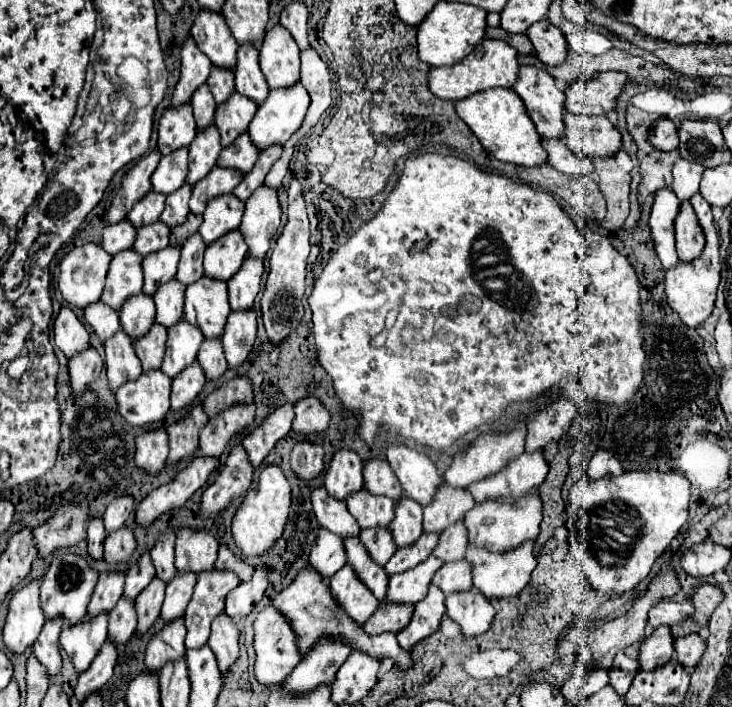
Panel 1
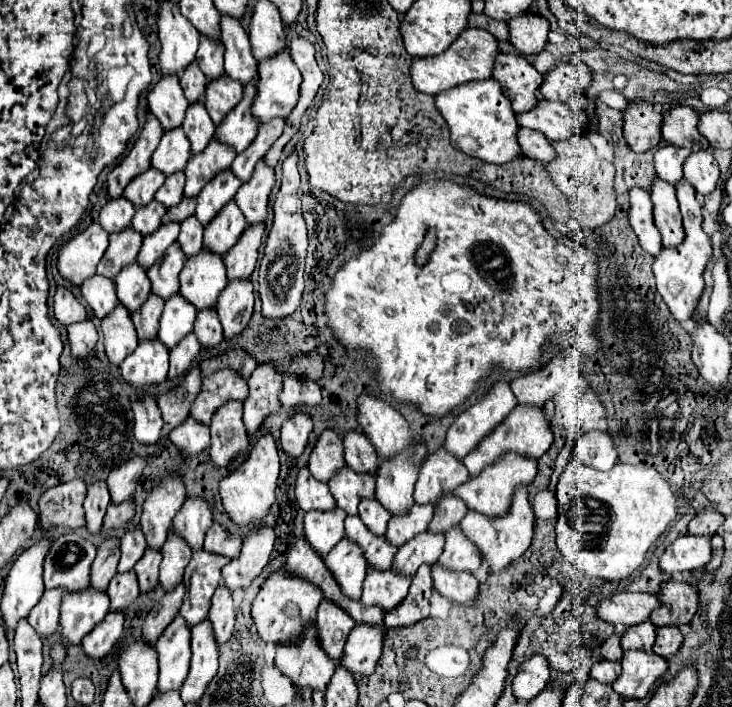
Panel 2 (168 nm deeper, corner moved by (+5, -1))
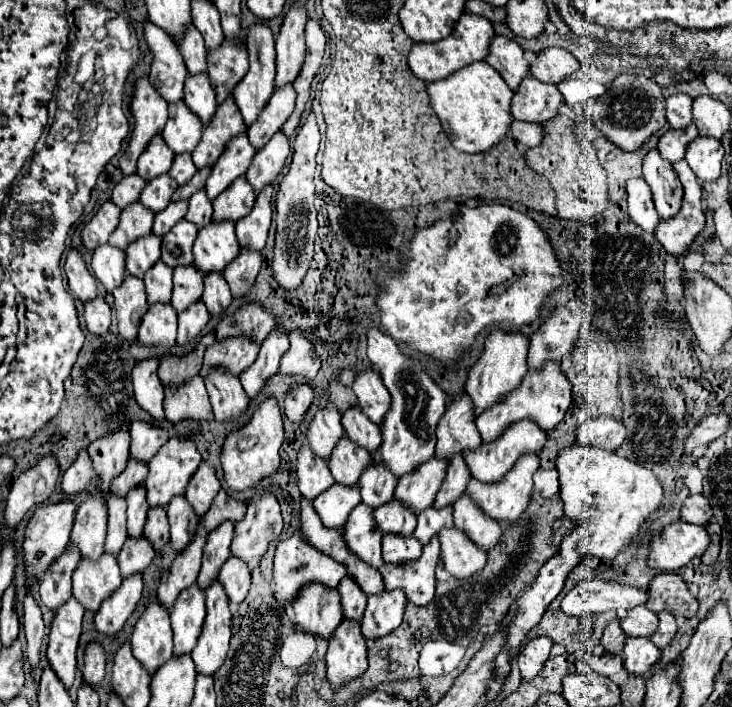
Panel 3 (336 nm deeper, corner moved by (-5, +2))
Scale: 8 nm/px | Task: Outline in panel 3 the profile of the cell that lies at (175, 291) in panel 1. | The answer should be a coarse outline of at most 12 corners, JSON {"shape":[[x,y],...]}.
{"shape":[[183,219],[163,237],[161,259],[169,267],[193,261],[197,225]]}

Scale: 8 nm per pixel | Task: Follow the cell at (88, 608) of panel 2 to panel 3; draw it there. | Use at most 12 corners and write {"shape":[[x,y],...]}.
{"shape":[[81,557],[73,593],[85,609],[97,611],[121,585],[117,557]]}

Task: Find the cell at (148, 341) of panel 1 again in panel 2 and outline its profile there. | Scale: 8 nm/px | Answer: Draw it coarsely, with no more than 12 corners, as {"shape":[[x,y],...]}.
{"shape":[[155,294],[131,316],[139,340],[153,340],[163,304]]}

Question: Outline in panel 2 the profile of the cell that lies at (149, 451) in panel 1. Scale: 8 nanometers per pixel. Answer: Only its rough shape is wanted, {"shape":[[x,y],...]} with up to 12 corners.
{"shape":[[153,398],[133,404],[135,438],[161,442],[163,418]]}

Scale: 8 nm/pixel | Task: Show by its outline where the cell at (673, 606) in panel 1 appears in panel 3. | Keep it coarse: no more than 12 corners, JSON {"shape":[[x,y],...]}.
{"shape":[[583,579],[561,610],[575,617],[623,615],[643,605],[647,591],[613,581]]}

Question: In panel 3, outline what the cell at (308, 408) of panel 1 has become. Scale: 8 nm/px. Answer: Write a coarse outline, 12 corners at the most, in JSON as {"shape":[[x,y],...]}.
{"shape":[[299,329],[279,371],[313,381],[321,367],[315,347]]}

